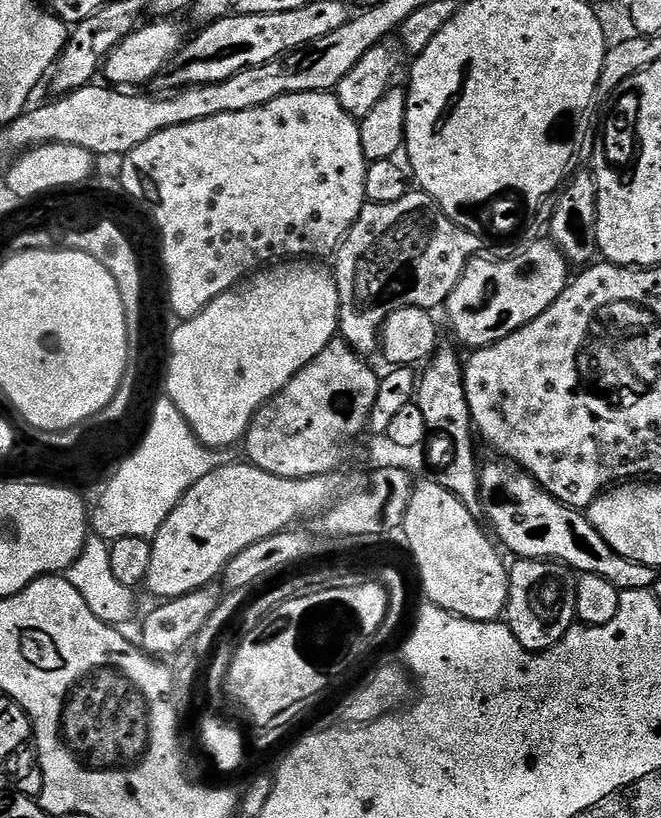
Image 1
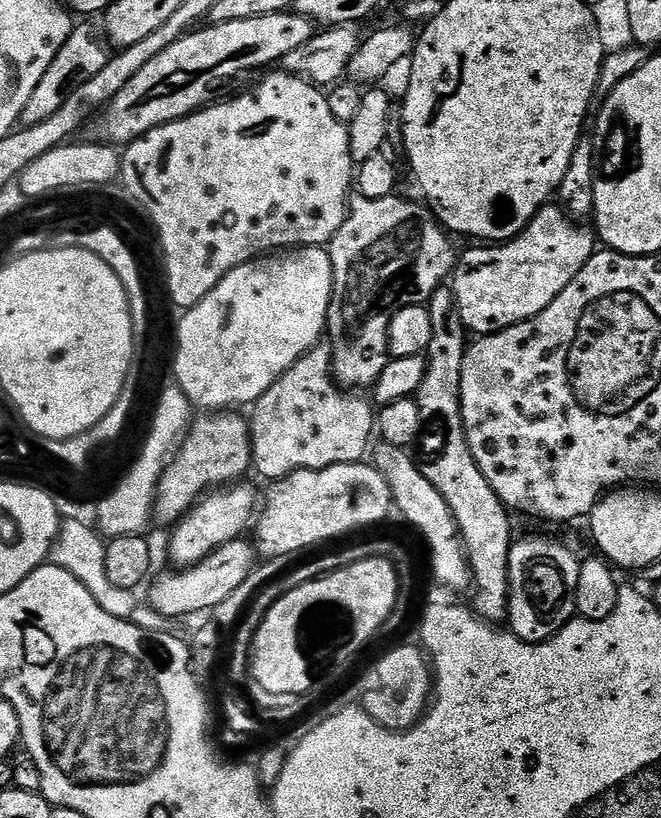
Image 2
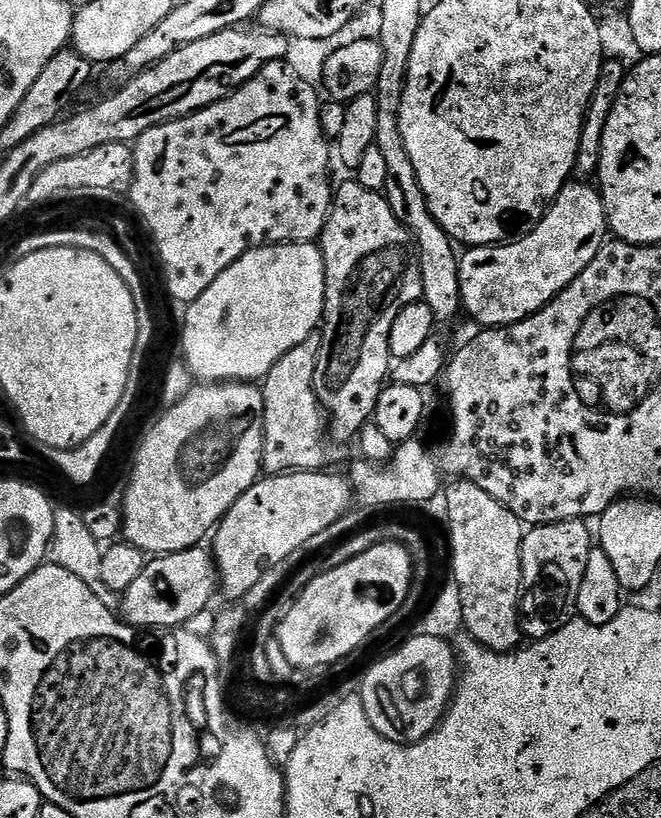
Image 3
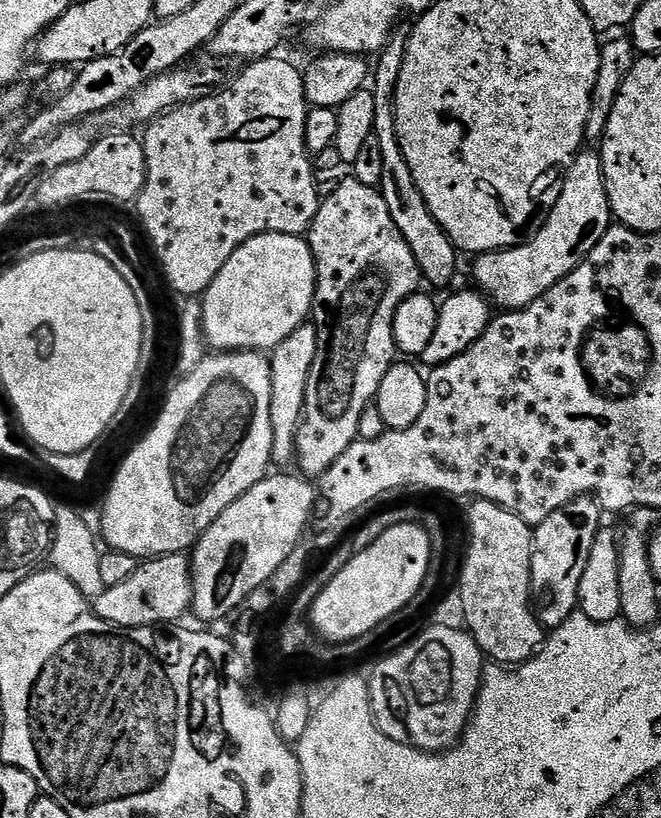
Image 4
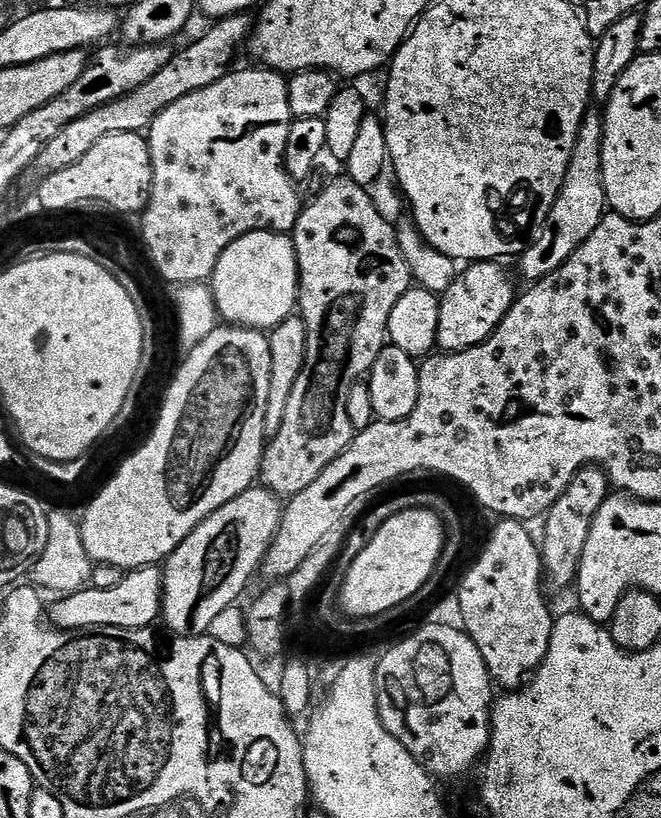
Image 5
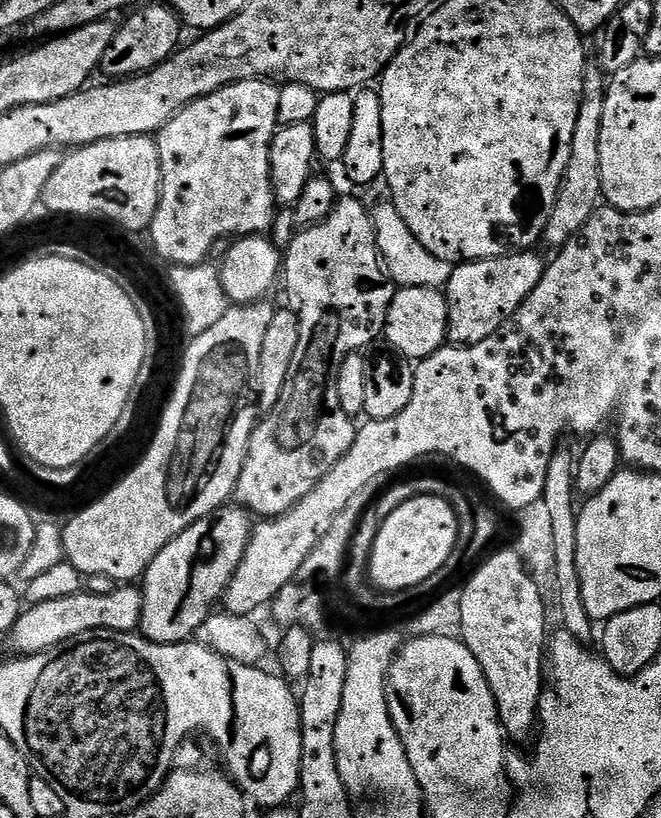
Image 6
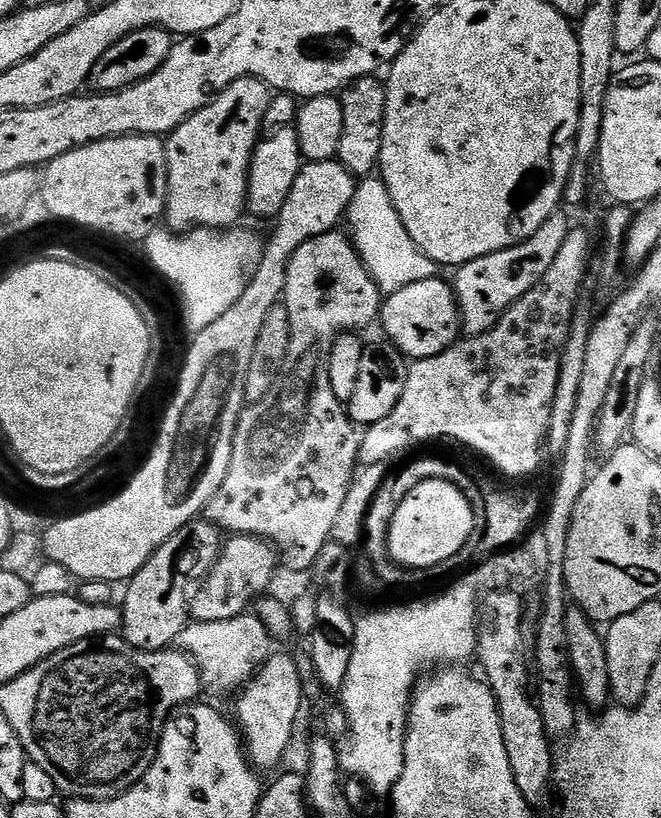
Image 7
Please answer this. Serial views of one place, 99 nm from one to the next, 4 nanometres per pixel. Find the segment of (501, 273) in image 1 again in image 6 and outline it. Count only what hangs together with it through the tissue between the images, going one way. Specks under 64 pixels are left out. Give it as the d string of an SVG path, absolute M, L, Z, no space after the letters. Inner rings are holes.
M592 62L585 67L582 82L582 98L578 110L578 122L574 122L574 142L570 142L570 162L566 162L564 180L560 183L558 198L550 214L550 222L544 228L543 243L553 250L563 248L602 204L602 158L598 158L598 142L602 134L602 110L606 110L608 85L606 74L599 63Z

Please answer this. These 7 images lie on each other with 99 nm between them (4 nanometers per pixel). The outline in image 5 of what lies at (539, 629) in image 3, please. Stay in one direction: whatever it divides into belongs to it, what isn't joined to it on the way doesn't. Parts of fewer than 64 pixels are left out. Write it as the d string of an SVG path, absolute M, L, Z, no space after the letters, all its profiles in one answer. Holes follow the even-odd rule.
M589 466L574 474L570 486L566 486L558 502L554 502L554 506L543 521L545 524L544 544L542 540L542 572L547 583L549 580L554 587L564 588L575 581L576 572L580 569L582 550L586 550L586 538L590 534L590 526L609 494L608 475L599 466Z

